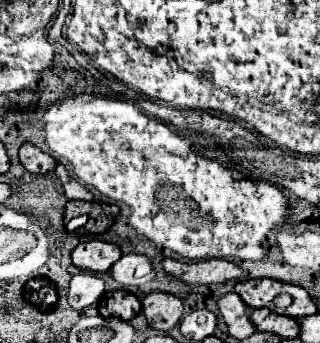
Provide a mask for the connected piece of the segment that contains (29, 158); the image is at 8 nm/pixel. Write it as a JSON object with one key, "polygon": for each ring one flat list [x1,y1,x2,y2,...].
{"polygon":[[23,143,19,149,19,161,23,167,31,173,49,173,57,167,57,159,53,159,49,153,43,153,35,145]]}

